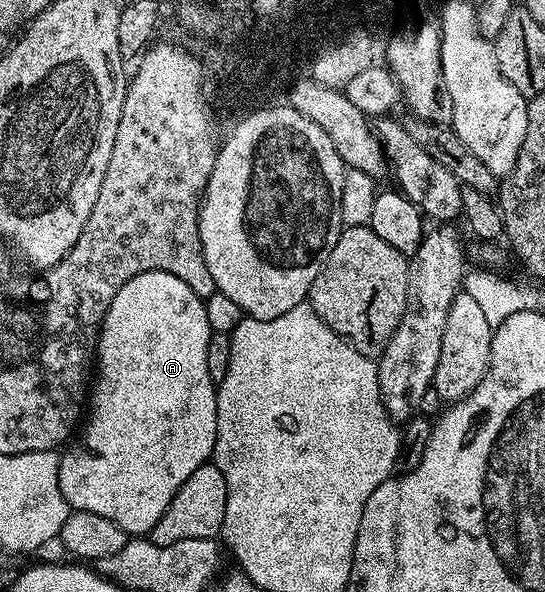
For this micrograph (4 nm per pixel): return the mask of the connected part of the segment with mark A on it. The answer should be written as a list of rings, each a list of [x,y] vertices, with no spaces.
[[[160,270],[136,275],[128,283],[124,283],[119,293],[110,305],[106,316],[102,320],[96,346],[96,373],[98,369],[98,382],[93,382],[92,392],[88,397],[88,416],[85,418],[86,430],[82,433],[82,442],[75,449],[67,448],[61,454],[58,463],[58,478],[60,479],[60,491],[64,499],[69,503],[71,510],[92,511],[92,515],[104,515],[104,519],[112,519],[123,529],[127,535],[148,535],[152,527],[164,515],[168,503],[184,487],[188,475],[196,471],[196,467],[207,464],[213,458],[214,444],[216,443],[216,403],[218,395],[216,383],[208,375],[208,343],[210,342],[211,327],[208,323],[208,315],[203,298],[198,297],[176,275],[161,273]]]

